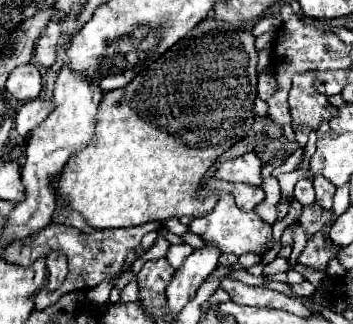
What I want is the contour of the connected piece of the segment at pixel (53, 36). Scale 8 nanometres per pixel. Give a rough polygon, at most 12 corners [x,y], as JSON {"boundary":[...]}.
{"boundary":[[50,22],[36,40],[36,60],[52,66],[62,36],[60,22]]}

